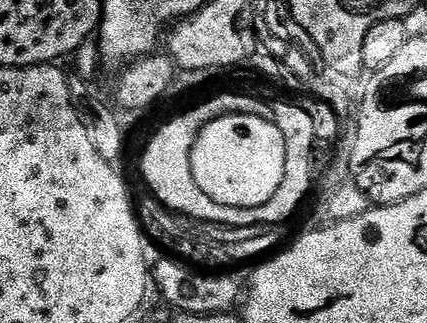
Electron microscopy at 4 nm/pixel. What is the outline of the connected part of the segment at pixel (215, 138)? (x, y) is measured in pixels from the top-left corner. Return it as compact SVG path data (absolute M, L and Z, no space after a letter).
M222 115L212 123L206 123L197 137L197 141L191 147L191 177L195 179L197 185L201 185L201 190L209 193L213 201L217 201L225 206L241 206L242 209L250 207L261 207L268 205L275 198L277 189L281 185L281 177L285 177L285 161L287 160L287 139L279 131L278 125L269 119L262 119L260 115Z

